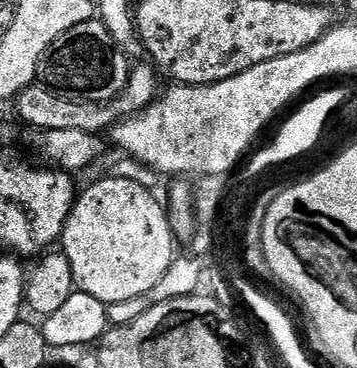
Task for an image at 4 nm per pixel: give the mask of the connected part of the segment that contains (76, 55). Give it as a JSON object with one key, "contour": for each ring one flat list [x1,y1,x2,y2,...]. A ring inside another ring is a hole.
{"contour":[[94,20,75,24,71,32,63,32,41,57,37,77,49,90,64,96,80,96,85,100,106,103,124,88,131,69,130,59,113,42,108,25]]}

